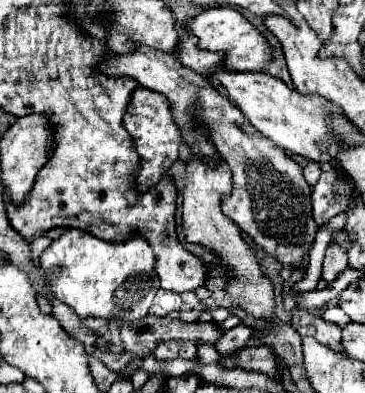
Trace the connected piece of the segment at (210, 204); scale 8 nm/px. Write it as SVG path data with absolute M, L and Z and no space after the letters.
M189 154L187 182L183 188L183 234L189 242L199 242L211 248L223 260L227 272L235 276L235 280L229 282L229 292L235 296L233 304L245 308L255 318L275 320L277 316L275 316L275 302L273 302L273 286L261 272L249 246L243 242L237 224L231 222L221 212L221 198L227 196L229 192L231 192L231 174L225 164L211 170L197 156Z

